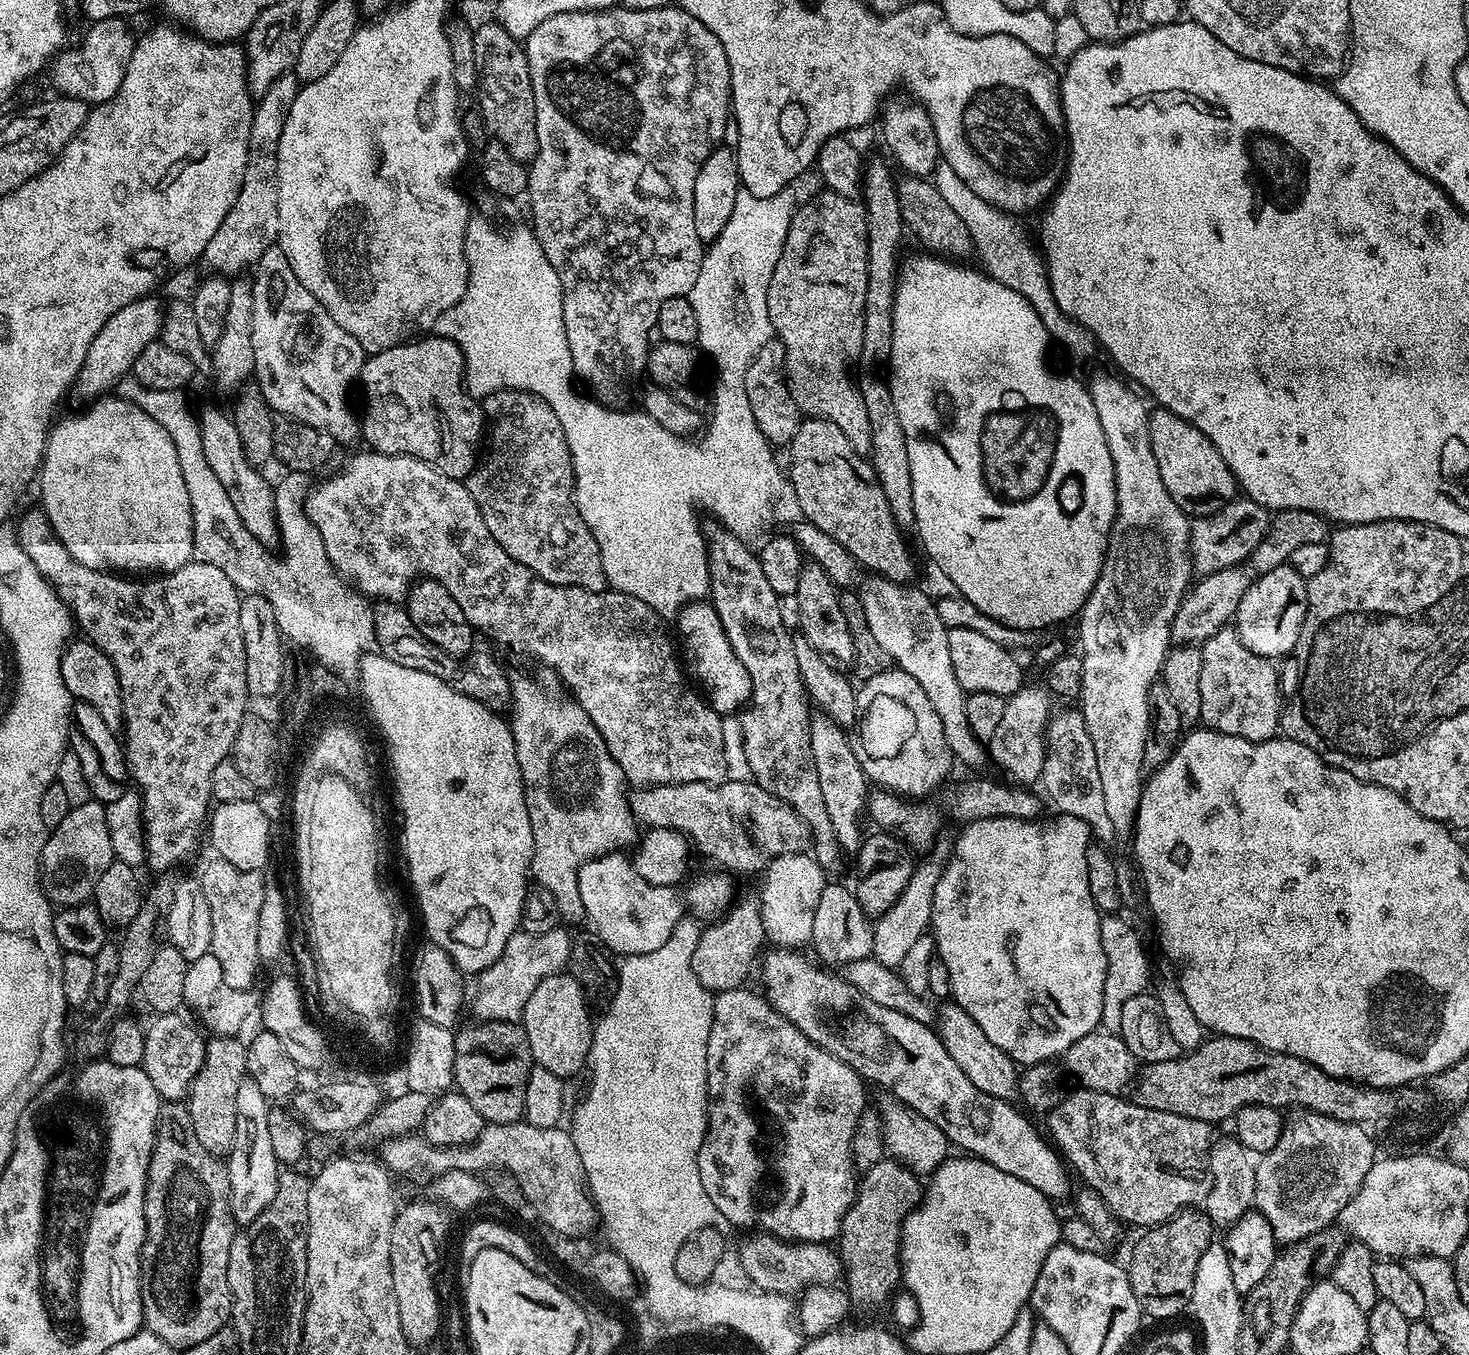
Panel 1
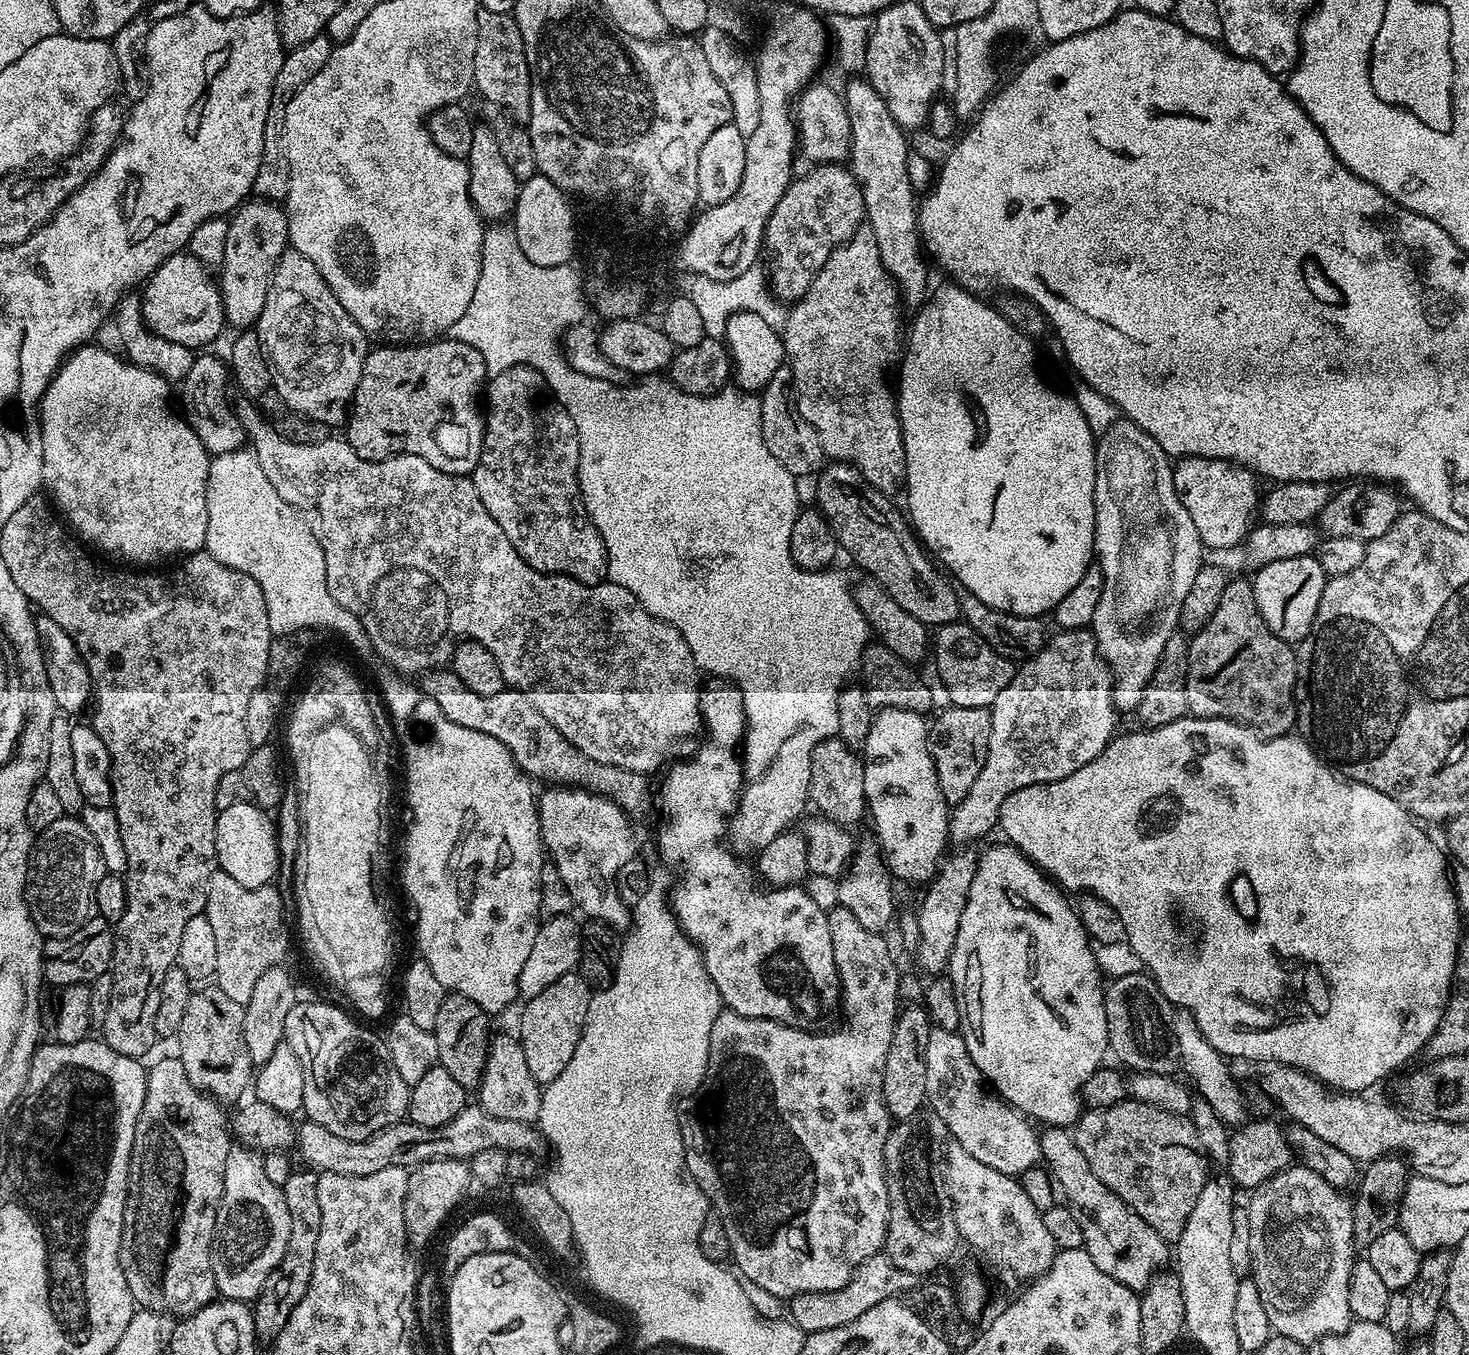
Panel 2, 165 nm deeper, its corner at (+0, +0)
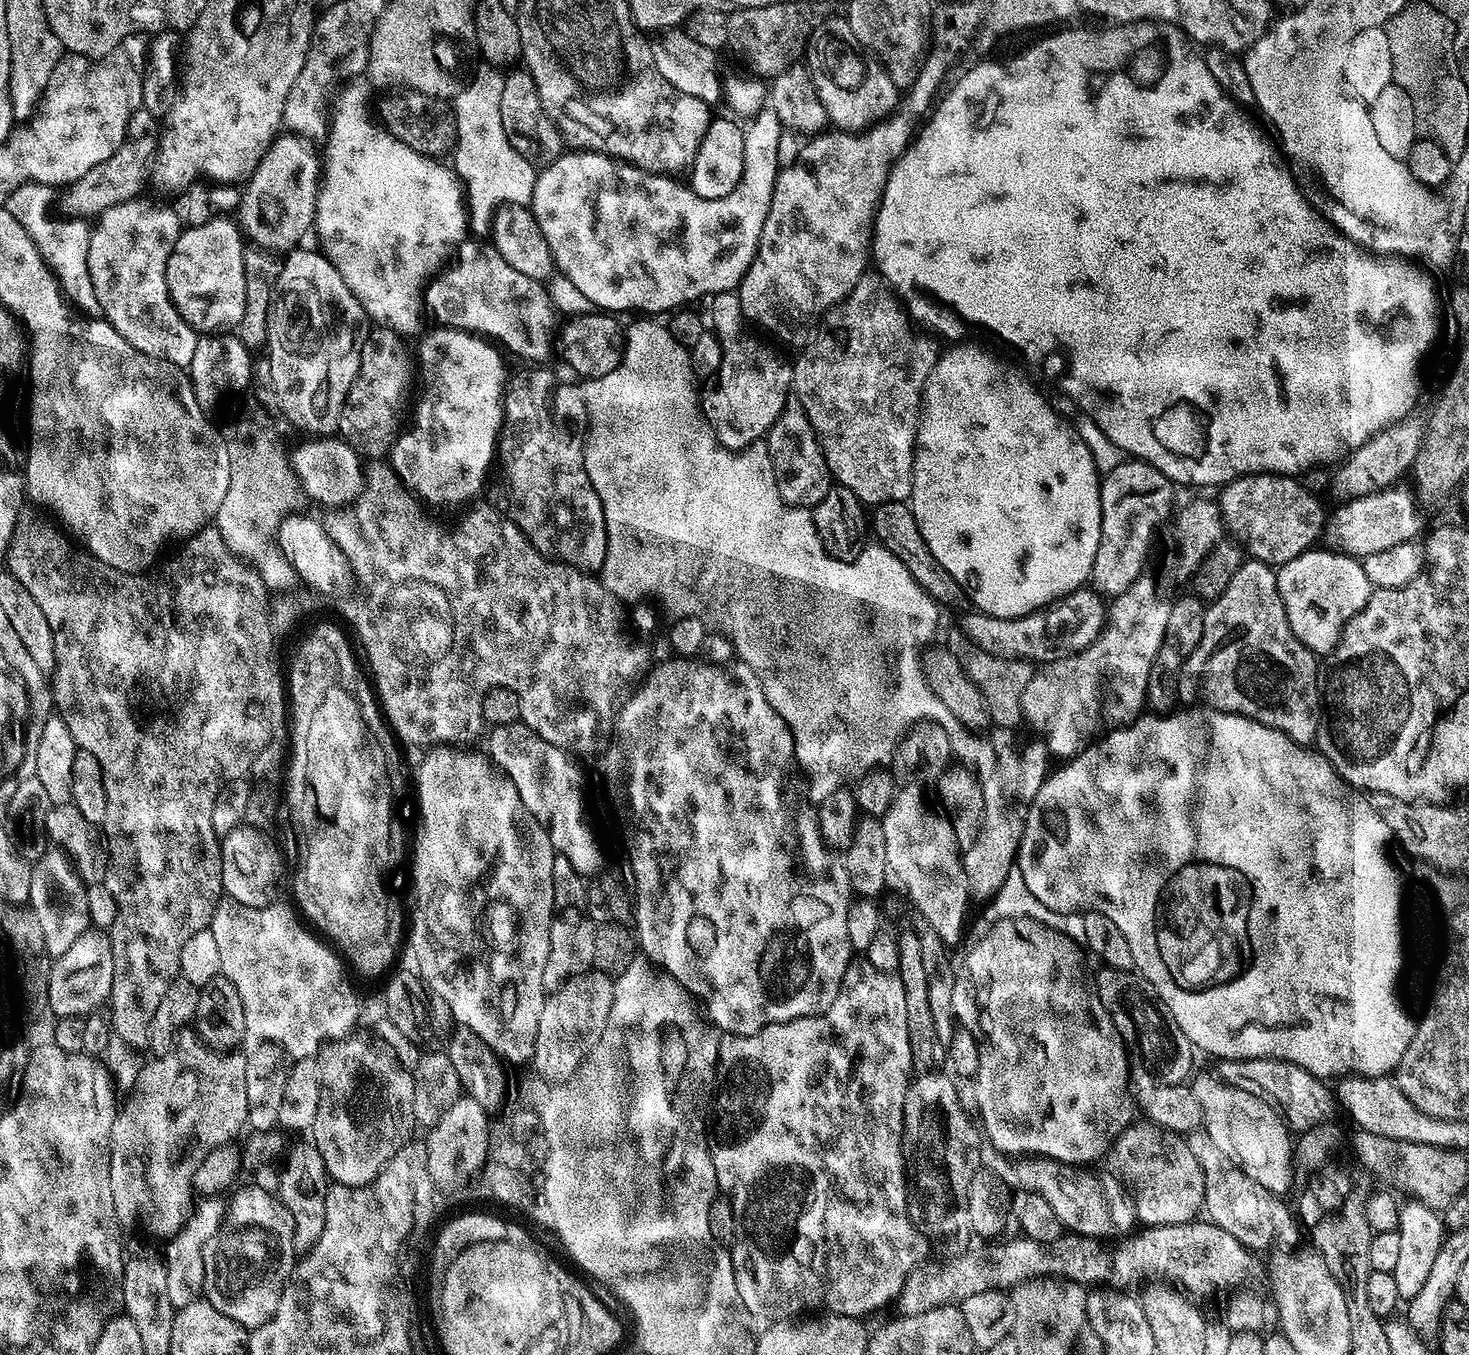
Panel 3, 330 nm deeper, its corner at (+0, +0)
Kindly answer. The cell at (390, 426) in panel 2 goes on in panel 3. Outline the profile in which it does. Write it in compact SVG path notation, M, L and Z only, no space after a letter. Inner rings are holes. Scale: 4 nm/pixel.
M369 327L368 337L359 341L360 365L358 374L344 399L340 415L339 435L361 457L384 458L392 451L397 436L402 431L400 415L408 400L408 375L413 375L414 360L408 357L408 348L400 333Z

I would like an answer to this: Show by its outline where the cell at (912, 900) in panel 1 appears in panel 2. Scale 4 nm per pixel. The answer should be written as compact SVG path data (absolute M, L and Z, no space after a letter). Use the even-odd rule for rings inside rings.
M1071 628L1069 630L1057 631L1037 656L1023 661L1015 669L1010 686L1006 686L1006 690L1002 690L1002 694L998 694L998 698L992 703L990 709L992 714L992 729L990 730L990 746L986 754L986 766L982 766L982 774L978 774L978 779L975 780L974 786L970 786L970 790L966 790L964 797L951 809L948 817L949 837L953 841L956 839L960 843L957 845L967 845L964 844L967 840L976 840L979 836L986 835L991 828L995 829L997 827L1002 802L1006 802L1006 798L1010 794L1014 794L1014 790L1022 790L1035 784L1049 784L1055 780L1061 780L1070 774L1074 774L1074 770L1082 770L1082 766L1094 762L1094 758L1098 758L1098 754L1102 754L1102 750L1112 741L1112 737L1117 735L1118 732L1118 728L1116 728L1118 709L1113 703L1112 689L1112 672L1109 670L1106 661L1101 658L1100 651L1096 649L1096 639L1092 637L1091 631L1088 628Z

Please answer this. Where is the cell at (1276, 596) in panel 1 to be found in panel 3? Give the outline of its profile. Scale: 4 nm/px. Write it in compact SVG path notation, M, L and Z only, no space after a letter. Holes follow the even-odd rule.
M1309 550L1298 554L1293 560L1279 565L1274 573L1276 575L1276 590L1282 600L1290 630L1294 630L1297 638L1314 654L1327 654L1340 641L1340 632L1344 629L1344 623L1363 607L1372 585L1366 578L1363 565L1357 557L1345 556L1342 552L1331 550L1316 551Z

